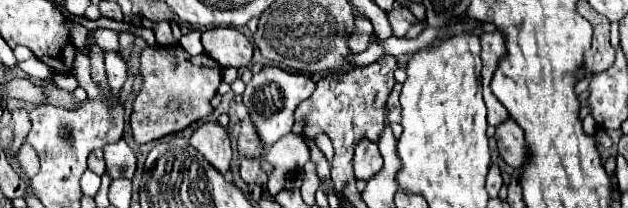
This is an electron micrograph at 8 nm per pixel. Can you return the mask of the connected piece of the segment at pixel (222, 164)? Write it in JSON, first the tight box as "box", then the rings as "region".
{"box":[189,123,231,175],"region":[[[207,123],[201,125],[191,141],[189,141],[221,175],[225,175],[231,167],[231,141],[227,131],[219,123]]]}

